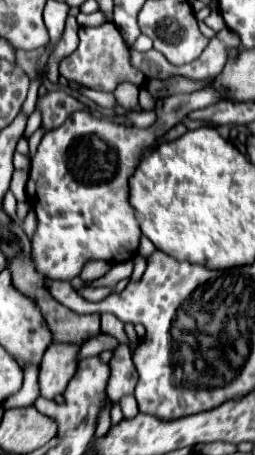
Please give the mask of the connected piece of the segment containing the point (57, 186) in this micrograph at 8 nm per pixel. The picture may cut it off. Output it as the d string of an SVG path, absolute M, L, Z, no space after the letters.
M208 84L190 94L174 94L158 100L158 122L146 130L96 118L88 110L76 110L62 126L44 134L32 158L26 186L28 200L38 216L38 226L32 236L36 270L50 280L70 282L80 276L88 262L104 260L118 264L132 260L138 252L140 228L128 202L128 178L136 170L138 156L158 136L182 122L188 112L222 100L228 100L228 92Z

